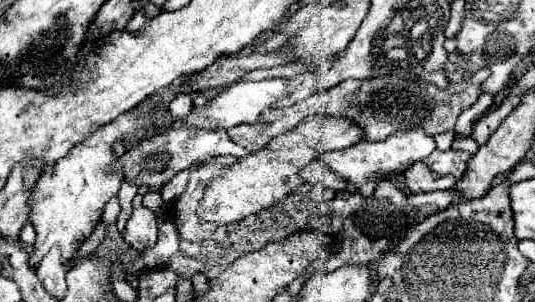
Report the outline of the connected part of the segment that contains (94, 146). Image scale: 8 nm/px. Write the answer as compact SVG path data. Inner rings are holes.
M138 107L138 109L132 109L130 113L120 115L106 127L100 127L98 131L94 131L94 135L90 135L90 139L86 139L86 143L72 147L72 151L56 163L52 175L44 173L40 177L34 189L34 199L30 199L30 203L34 203L34 207L30 209L30 223L34 225L34 231L36 231L34 251L30 253L30 265L34 269L38 269L38 263L46 257L46 253L54 245L60 247L64 263L72 261L80 245L92 235L94 227L102 219L104 205L120 189L120 173L114 173L114 175L106 173L106 167L118 159L112 155L110 147L118 139L122 141L126 141L126 137L138 139L138 135L142 135L148 125L146 113L148 113L146 107Z

